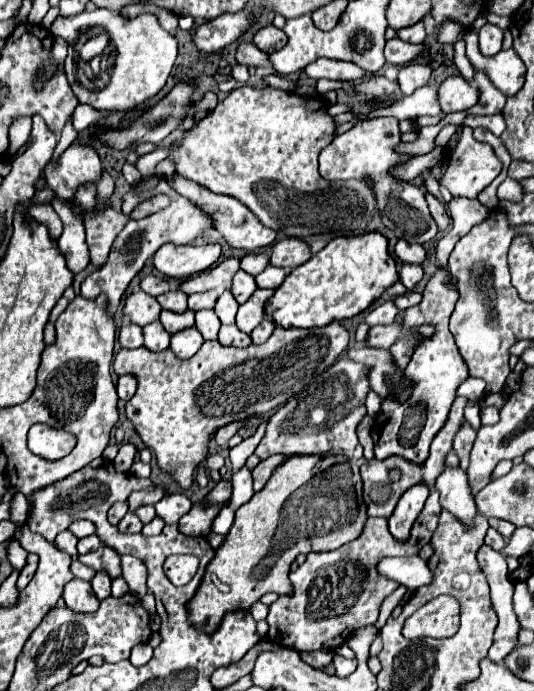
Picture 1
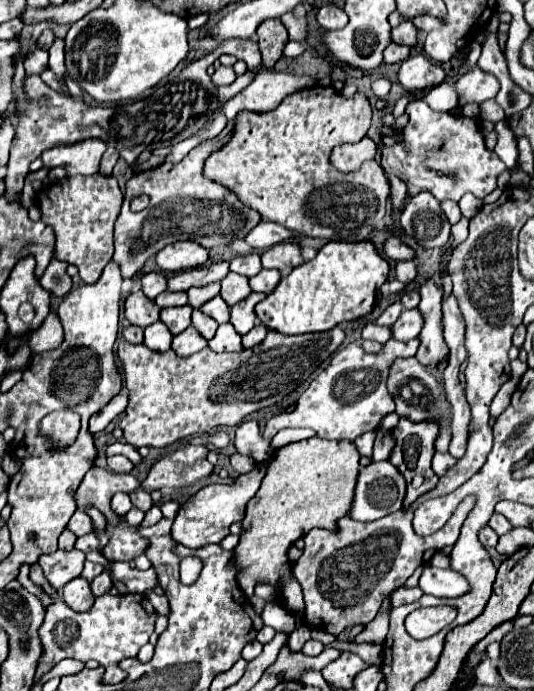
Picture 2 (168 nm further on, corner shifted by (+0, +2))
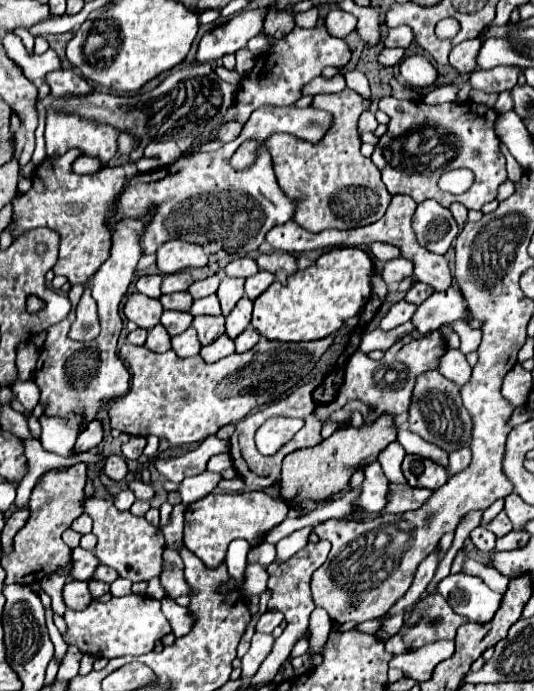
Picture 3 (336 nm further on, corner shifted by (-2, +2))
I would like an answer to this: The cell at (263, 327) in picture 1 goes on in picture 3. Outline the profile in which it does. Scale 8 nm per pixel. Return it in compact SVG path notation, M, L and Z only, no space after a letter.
M249 326L235 338L235 350L237 352L247 352L257 344L257 340L259 340L259 332L253 326Z

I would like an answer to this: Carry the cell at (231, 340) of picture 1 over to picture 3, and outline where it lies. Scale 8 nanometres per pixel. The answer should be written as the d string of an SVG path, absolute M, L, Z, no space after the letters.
M223 334L215 342L203 346L199 354L203 356L205 362L215 362L215 360L221 360L221 358L233 354L233 352L235 352L235 342L231 338L227 338L227 334Z

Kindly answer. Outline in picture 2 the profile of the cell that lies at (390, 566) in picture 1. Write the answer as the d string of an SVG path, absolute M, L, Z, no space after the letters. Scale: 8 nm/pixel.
M435 566L425 568L419 588L425 594L437 596L437 598L459 598L469 592L469 582L455 570L441 570Z

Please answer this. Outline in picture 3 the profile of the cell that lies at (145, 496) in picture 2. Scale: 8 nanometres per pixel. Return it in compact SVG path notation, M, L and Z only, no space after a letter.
M133 480L133 482L129 482L129 490L135 494L137 500L151 500L153 494L155 494L153 488L147 486L147 484L143 484L141 480Z

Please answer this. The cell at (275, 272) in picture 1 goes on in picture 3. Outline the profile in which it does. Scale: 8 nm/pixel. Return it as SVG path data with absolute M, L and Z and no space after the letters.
M265 270L257 272L255 276L251 276L245 282L245 294L247 294L247 298L251 298L251 300L259 298L267 290L267 286L271 286L273 282L275 282L275 276L271 272L265 272Z

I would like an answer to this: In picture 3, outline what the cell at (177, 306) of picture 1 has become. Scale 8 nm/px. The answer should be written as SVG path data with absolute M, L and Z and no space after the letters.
M175 292L175 294L163 294L161 298L161 304L163 304L163 310L191 310L191 304L193 304L193 298L189 292Z

